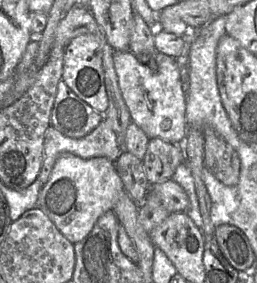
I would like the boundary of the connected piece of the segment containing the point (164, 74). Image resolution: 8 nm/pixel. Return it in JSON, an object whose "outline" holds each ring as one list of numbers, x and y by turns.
{"outline":[[157,49,148,62,142,63,130,50,114,51,113,64,131,120,149,138,161,138,173,144,185,141,186,122,185,92,176,58]]}

